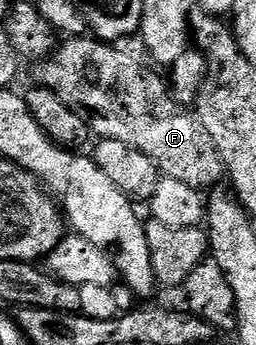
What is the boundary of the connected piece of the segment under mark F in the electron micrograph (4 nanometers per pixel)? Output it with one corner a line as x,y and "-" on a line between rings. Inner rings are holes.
68,36
57,45
49,58
43,59
36,70
35,81
50,88
66,104
74,108
82,120
92,129
93,135
110,140
122,140
138,152
150,156
161,175
178,180
190,188
201,192
211,191
225,181
226,171
218,148
210,132
202,125
202,120
189,107
180,105
172,96
169,83
160,74
146,69
145,63
127,57
115,50
112,44
97,40
92,36

